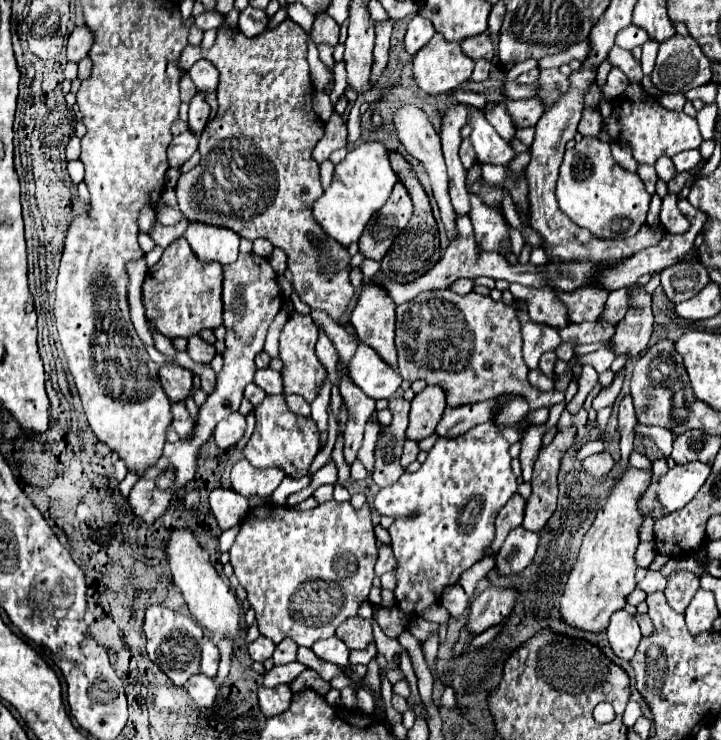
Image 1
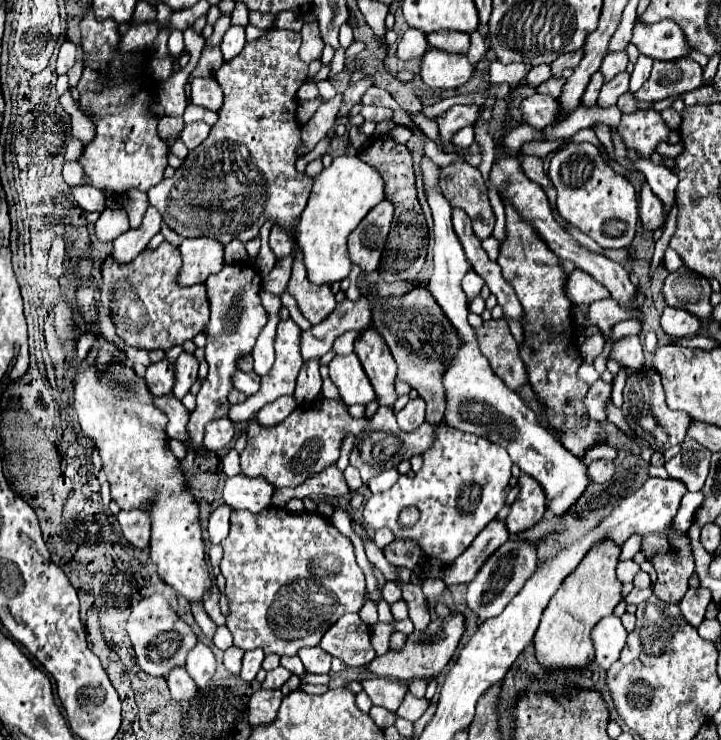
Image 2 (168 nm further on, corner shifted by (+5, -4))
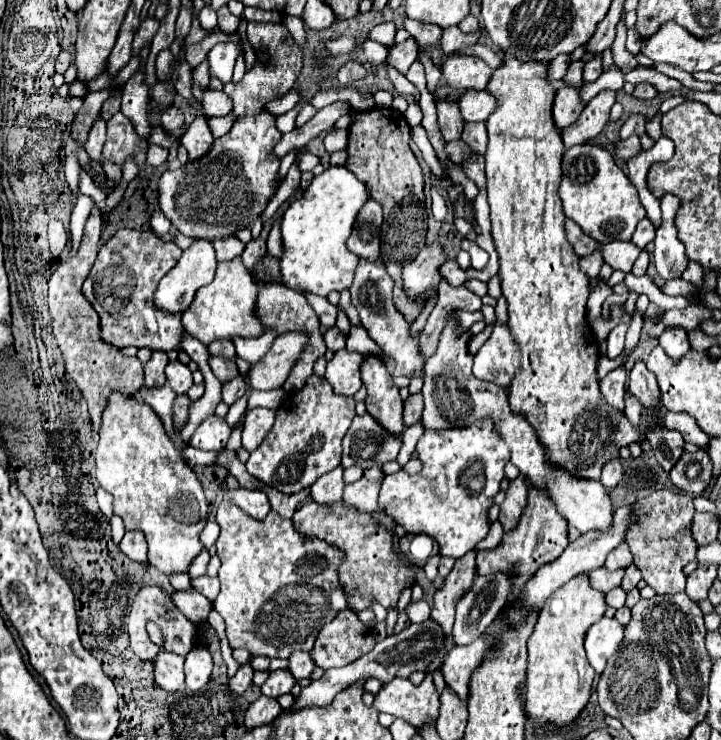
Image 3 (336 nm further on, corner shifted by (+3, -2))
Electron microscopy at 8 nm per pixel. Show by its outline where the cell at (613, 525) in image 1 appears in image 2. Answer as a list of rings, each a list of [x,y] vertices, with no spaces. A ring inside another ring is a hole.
[[[595,544],[591,552],[581,560],[579,568],[567,576],[561,588],[551,598],[549,606],[541,616],[541,624],[535,632],[535,658],[547,670],[585,670],[595,660],[591,648],[591,630],[603,618],[613,614],[613,608],[621,600],[621,584],[615,576],[619,558],[615,544]]]

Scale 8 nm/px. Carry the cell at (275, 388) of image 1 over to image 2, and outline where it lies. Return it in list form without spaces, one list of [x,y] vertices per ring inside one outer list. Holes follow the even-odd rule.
[[[235,372],[231,382],[237,390],[241,390],[245,396],[251,396],[259,390],[259,376],[255,372]]]

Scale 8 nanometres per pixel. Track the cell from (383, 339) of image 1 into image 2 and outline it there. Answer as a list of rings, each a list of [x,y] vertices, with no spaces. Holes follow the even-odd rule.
[[[373,328],[363,330],[361,338],[355,342],[355,354],[375,390],[377,404],[393,408],[397,394],[393,388],[395,382],[395,360],[391,360],[391,354],[387,352],[387,344],[383,344],[383,338],[375,334]]]

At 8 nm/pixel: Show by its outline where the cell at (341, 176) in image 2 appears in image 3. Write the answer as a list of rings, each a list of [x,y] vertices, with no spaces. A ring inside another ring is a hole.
[[[329,166],[323,174],[313,178],[301,200],[291,200],[291,206],[281,220],[285,246],[281,274],[285,286],[319,296],[327,296],[333,290],[341,292],[351,286],[359,258],[347,250],[347,238],[367,200],[369,190],[365,182],[361,182],[345,166]]]

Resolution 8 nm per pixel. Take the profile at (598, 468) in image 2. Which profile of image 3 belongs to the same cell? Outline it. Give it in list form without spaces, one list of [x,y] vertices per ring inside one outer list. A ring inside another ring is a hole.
[[[613,458],[613,462],[607,462],[601,470],[601,484],[605,486],[605,490],[613,490],[617,486],[617,482],[623,476],[623,468],[621,462],[617,458]]]

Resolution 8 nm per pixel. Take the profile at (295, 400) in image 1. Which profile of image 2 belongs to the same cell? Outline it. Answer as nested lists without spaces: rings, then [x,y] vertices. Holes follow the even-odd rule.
[[[281,396],[279,400],[275,400],[275,402],[267,404],[267,406],[263,406],[263,408],[255,414],[255,420],[257,420],[259,426],[269,428],[269,426],[275,426],[275,424],[279,424],[281,420],[285,420],[295,408],[297,408],[297,404],[295,404],[295,398],[293,398],[293,396]]]

